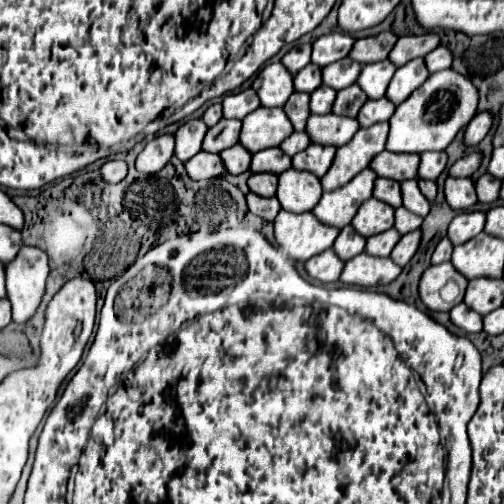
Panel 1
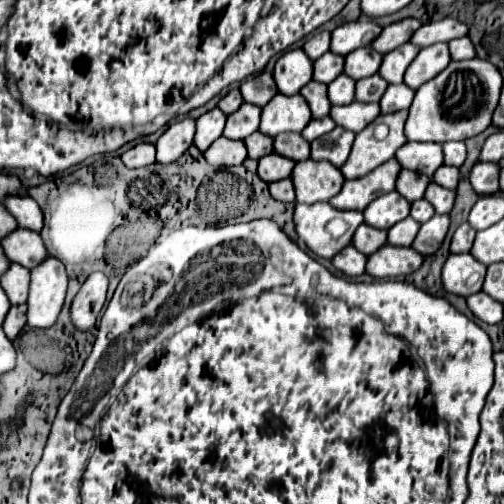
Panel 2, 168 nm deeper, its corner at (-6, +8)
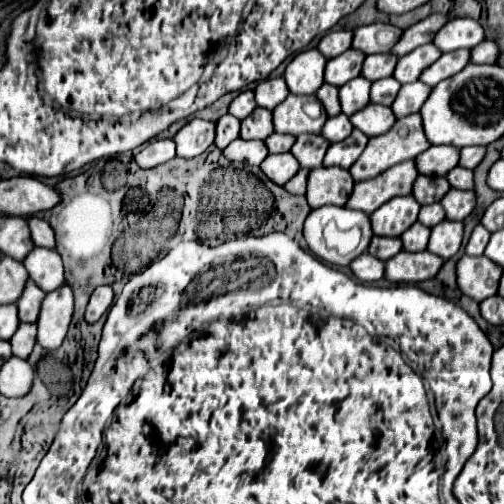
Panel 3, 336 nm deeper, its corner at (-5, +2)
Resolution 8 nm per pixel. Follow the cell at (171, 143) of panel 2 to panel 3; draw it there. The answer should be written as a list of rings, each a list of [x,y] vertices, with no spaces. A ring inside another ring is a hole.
[[[193,118],[173,138],[177,144],[177,156],[195,158],[213,144],[213,138],[215,138],[215,122]]]

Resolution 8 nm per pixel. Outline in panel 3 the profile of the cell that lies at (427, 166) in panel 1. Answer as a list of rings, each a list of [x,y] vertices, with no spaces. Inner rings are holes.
[[[471,146],[471,148],[461,148],[461,160],[459,166],[463,168],[475,168],[477,164],[481,164],[481,160],[485,158],[487,148],[485,146]]]

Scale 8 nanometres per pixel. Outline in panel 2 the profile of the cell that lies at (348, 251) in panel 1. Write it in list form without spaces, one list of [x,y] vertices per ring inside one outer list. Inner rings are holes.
[[[360,224],[358,226],[358,232],[354,232],[354,240],[352,240],[352,246],[358,248],[362,254],[372,254],[376,252],[380,246],[386,244],[386,232],[384,230],[378,230],[378,228],[372,228],[368,224]]]

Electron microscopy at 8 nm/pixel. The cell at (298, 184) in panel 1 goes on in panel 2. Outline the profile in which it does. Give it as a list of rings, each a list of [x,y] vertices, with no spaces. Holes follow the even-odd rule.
[[[298,162],[292,170],[292,182],[296,192],[296,202],[314,204],[328,202],[342,188],[342,174],[330,162]]]

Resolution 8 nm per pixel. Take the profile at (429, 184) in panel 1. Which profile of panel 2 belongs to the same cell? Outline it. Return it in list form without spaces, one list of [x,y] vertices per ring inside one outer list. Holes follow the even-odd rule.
[[[442,166],[434,172],[432,180],[440,186],[446,186],[450,190],[454,190],[458,186],[458,168],[452,168],[452,166]]]

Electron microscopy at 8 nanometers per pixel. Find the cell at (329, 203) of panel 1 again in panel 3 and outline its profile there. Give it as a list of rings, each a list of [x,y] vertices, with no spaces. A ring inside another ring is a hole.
[[[415,160],[401,162],[401,166],[393,166],[393,170],[385,170],[385,174],[379,174],[373,180],[357,182],[347,206],[351,210],[373,214],[379,206],[383,206],[391,198],[411,194],[417,176],[419,170],[415,166]]]

